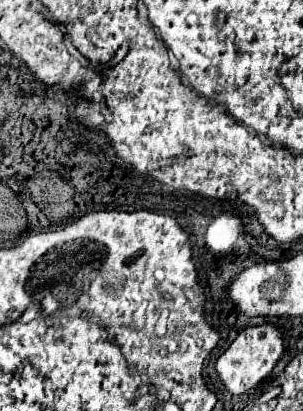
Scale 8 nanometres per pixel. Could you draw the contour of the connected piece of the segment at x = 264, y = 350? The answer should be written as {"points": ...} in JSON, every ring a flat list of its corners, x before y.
{"points":[[271,324,249,326,219,356,219,360,215,364,217,376,223,382,223,386,227,388,227,392,231,392,231,394,245,394,247,390,251,390,255,384,259,384,273,370,273,366,281,358,283,350,285,350,283,336,281,336,281,332,275,326,271,326]]}

